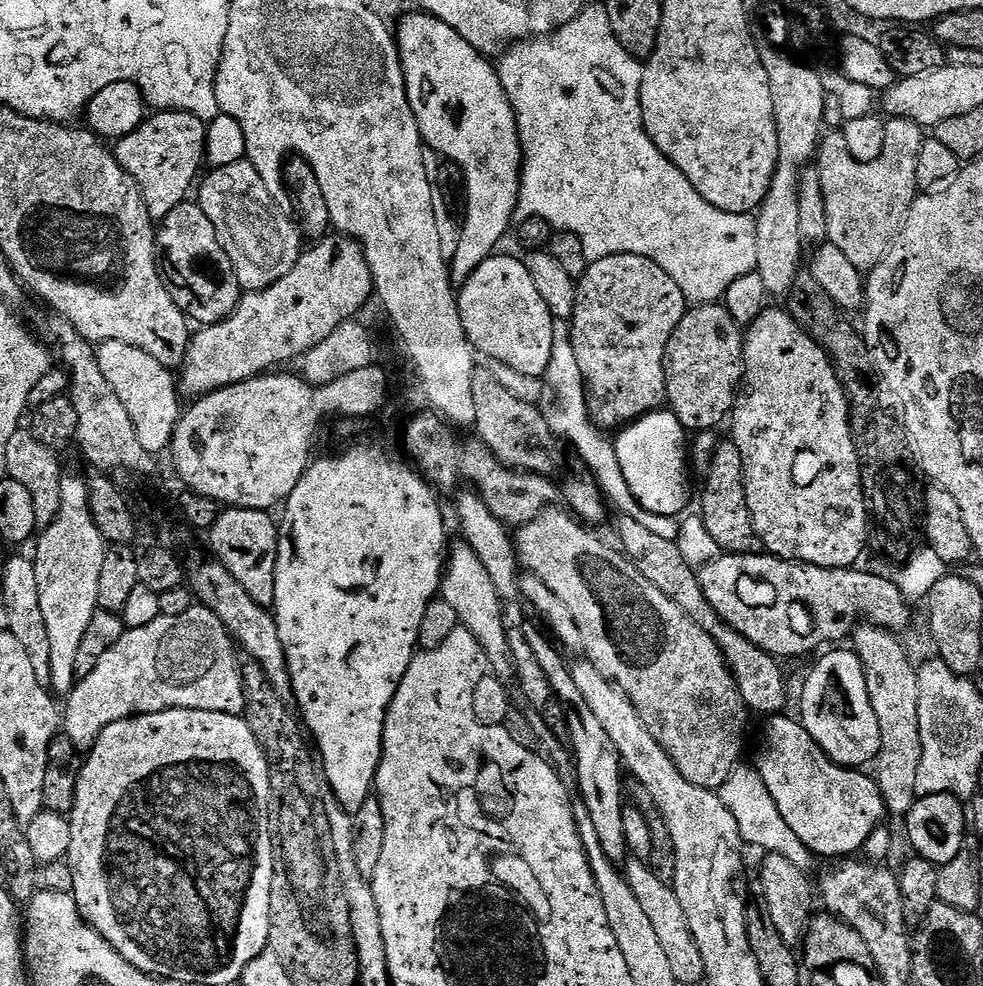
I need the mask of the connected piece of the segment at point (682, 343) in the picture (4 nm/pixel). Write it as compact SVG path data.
M723 303L714 304L698 304L689 307L685 311L682 322L678 322L678 326L674 330L674 334L670 334L670 342L666 346L666 354L664 355L664 395L666 397L667 407L678 418L678 422L689 433L699 434L709 430L716 430L720 423L725 423L726 417L731 413L732 406L736 402L736 393L742 379L742 361L744 359L744 332L741 325L736 324L734 318L729 314Z

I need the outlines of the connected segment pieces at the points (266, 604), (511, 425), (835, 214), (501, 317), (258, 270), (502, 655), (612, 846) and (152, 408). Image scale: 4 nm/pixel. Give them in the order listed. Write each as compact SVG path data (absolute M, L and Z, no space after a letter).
M225 507L220 516L214 522L210 529L212 536L212 548L215 559L230 570L230 574L240 583L242 588L254 598L254 602L261 604L263 608L271 609L276 603L274 598L274 582L276 581L276 551L280 545L280 533L278 531L277 521L272 521L267 511L259 512L253 508L234 508Z
M481 370L473 372L472 381L474 386L470 391L474 394L476 411L475 435L507 468L555 477L560 468L560 444L547 425L543 411L535 404L516 398L496 378Z
M892 118L886 123L886 146L882 146L882 154L874 162L858 162L846 150L846 138L843 131L836 130L821 139L814 157L816 173L820 175L822 198L826 204L827 243L838 246L850 262L861 270L871 270L887 256L892 249L892 242L900 235L905 216L912 209L917 198L916 175L918 174L918 150L922 150L922 142L926 138L925 129L910 122L906 118Z
M493 254L482 261L459 289L457 300L463 328L472 343L484 342L485 350L492 352L488 354L512 352L510 364L518 372L543 377L554 339L552 315L534 286L534 278L530 278L527 263L500 255Z
M247 159L234 162L230 166L212 168L209 173L208 177L206 177L207 175L203 177L204 185L202 185L203 180L199 185L201 188L198 203L200 209L206 214L206 218L210 218L210 222L214 222L214 230L234 266L234 274L238 278L241 289L245 293L261 292L274 286L274 282L286 278L286 274L290 274L290 270L294 270L302 251L302 245L300 245L302 236L293 217L291 215L288 217L280 209L281 201L272 196L270 190L266 190L266 182L262 182L258 170L254 165L248 163Z
M467 542L453 543L446 556L444 578L440 581L439 595L455 611L459 623L468 628L482 646L488 667L499 680L511 681L514 676L512 651L508 645L509 629L504 628L504 608L502 597L496 591L494 582L490 582L490 574L486 574L486 566L482 566L482 558L474 554Z
M528 626L523 631L530 642L530 650L534 650L534 658L538 658L538 666L542 666L542 671L550 682L553 697L559 700L566 710L566 726L570 726L567 743L570 745L576 766L574 785L576 784L577 790L580 791L579 803L586 806L586 814L590 814L590 822L594 822L594 831L598 834L598 842L606 858L610 858L617 866L623 865L629 859L629 854L626 846L626 825L622 822L622 810L626 807L626 800L620 793L624 788L625 776L620 755L614 742L610 742L610 734L602 730L602 722L598 722L598 717L590 711L586 697L574 683L569 661L564 661L565 653L539 627L537 628Z
M105 340L97 347L96 357L102 366L102 374L106 374L110 381L110 386L114 386L118 395L125 397L131 405L133 420L164 420L160 424L160 432L164 438L171 437L174 431L171 404L178 397L178 384L173 373L164 368L158 358L150 358L146 350L138 350L138 346L130 346L126 342Z

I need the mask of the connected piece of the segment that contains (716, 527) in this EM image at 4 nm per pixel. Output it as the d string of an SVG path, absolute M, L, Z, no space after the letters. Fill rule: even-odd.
M724 438L717 443L706 475L708 477L704 480L704 493L700 496L698 514L706 522L706 530L710 530L714 542L718 542L721 553L733 556L754 556L763 553L764 543L758 538L758 530L754 530L750 506L746 506L742 454L738 454L738 446L733 440Z

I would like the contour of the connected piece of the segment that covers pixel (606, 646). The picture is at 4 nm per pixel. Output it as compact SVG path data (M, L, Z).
M556 506L550 507L542 514L538 514L538 518L534 518L528 524L521 524L515 529L514 543L519 567L527 570L533 576L542 578L542 582L546 582L546 586L550 586L550 590L554 590L554 594L558 594L558 598L562 598L566 610L570 610L570 614L574 614L574 622L578 622L578 630L582 634L580 647L583 655L588 655L585 656L587 663L594 665L607 680L611 680L617 688L622 689L626 698L630 698L630 702L638 710L642 722L646 722L646 730L650 730L650 734L654 734L654 742L658 742L658 746L662 746L662 750L666 750L666 754L670 754L674 766L678 766L678 774L682 774L682 778L686 778L686 782L690 782L694 786L719 790L726 782L726 778L730 778L730 774L741 763L740 755L744 752L744 716L746 717L744 699L740 697L740 691L736 689L736 683L732 672L728 669L728 663L724 660L724 655L721 654L714 638L710 638L710 634L706 634L706 630L702 630L702 626L698 626L698 622L691 620L678 605L670 602L670 598L666 598L666 594L662 594L662 590L658 590L658 586L646 582L646 578L642 578L642 574L638 574L638 570L628 561L628 557L619 547L611 548L606 541L599 540L592 533L595 531L581 523L575 515L569 514L567 511L559 512L560 510Z

